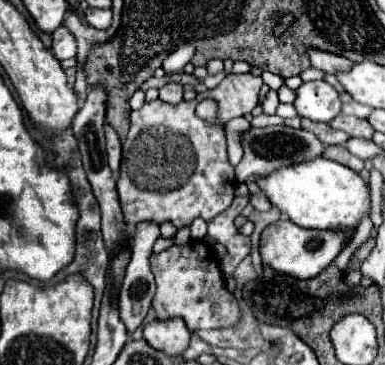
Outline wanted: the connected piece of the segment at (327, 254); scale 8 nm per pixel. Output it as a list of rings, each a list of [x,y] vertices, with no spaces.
[[[279,220],[261,232],[259,252],[263,264],[281,274],[289,274],[295,278],[313,278],[337,258],[337,254],[349,244],[349,238],[351,234],[347,236],[347,232],[341,230],[307,230],[293,224],[291,220]]]

